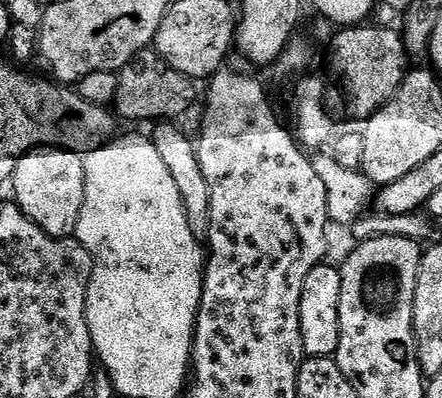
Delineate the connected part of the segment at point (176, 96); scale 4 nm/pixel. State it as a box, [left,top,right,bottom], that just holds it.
[112,50,200,122]

